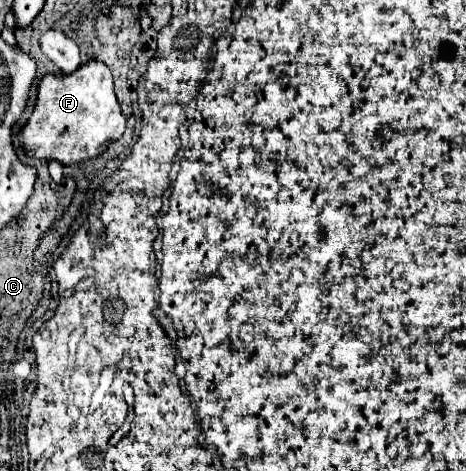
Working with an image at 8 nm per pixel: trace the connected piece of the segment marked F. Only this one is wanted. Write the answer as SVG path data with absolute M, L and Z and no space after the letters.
M90 60L66 76L46 74L38 84L32 116L20 130L24 150L36 158L54 158L60 164L76 164L94 158L124 134L126 118L114 94L112 72L106 64Z

